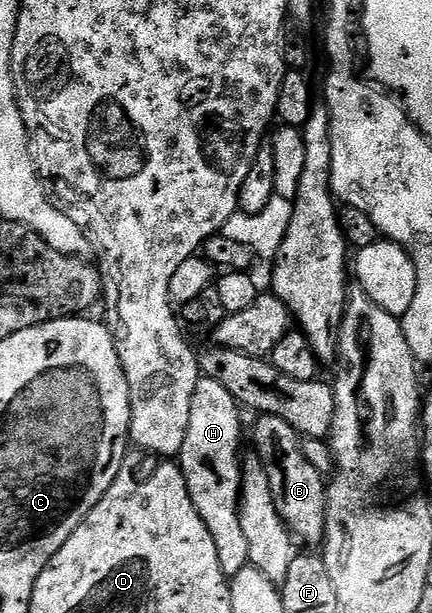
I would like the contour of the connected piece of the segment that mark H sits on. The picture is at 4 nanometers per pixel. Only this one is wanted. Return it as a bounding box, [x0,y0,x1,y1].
[179,377,249,577]

